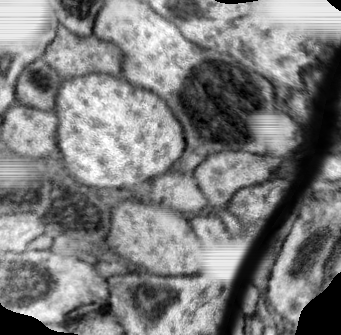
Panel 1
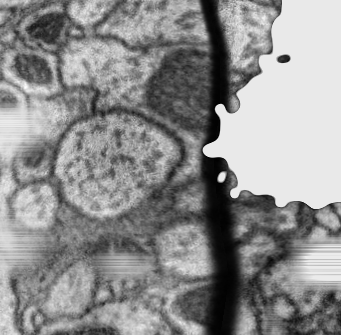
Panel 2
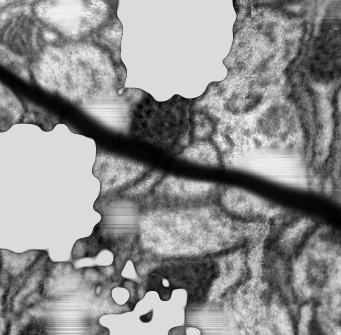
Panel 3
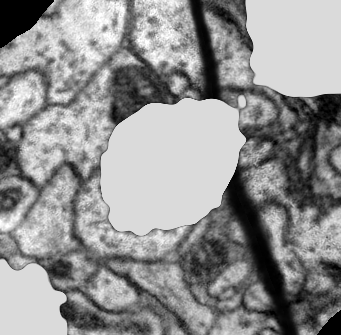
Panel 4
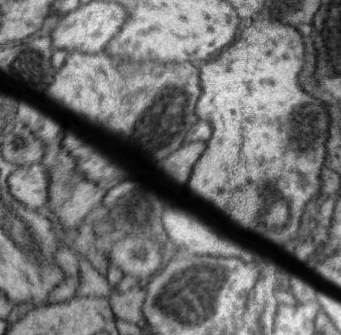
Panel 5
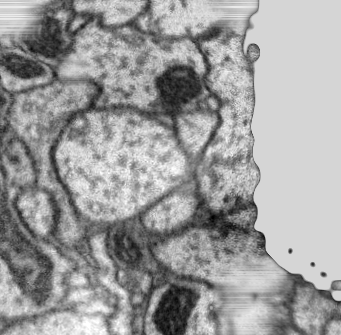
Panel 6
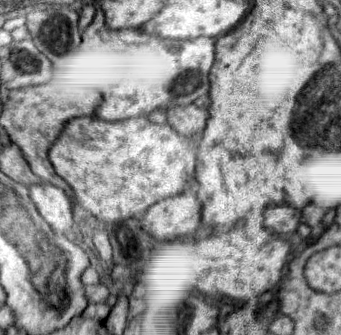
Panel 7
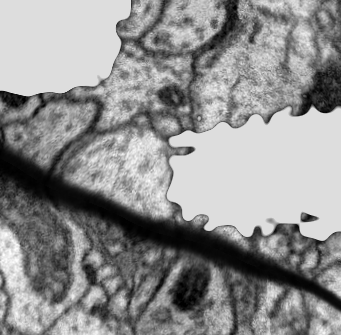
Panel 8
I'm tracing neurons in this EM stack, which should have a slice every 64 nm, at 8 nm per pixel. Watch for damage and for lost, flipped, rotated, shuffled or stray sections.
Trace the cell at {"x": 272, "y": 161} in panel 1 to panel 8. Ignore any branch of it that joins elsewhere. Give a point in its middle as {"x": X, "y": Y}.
{"x": 164, "y": 124}

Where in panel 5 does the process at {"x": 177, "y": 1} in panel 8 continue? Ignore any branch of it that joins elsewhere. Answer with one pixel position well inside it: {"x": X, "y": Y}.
{"x": 169, "y": 23}

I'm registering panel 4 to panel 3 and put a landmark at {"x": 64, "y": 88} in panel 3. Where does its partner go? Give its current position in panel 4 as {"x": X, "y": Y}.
{"x": 43, "y": 161}

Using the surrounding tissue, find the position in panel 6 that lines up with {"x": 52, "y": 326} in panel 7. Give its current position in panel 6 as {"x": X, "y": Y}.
{"x": 34, "y": 325}

